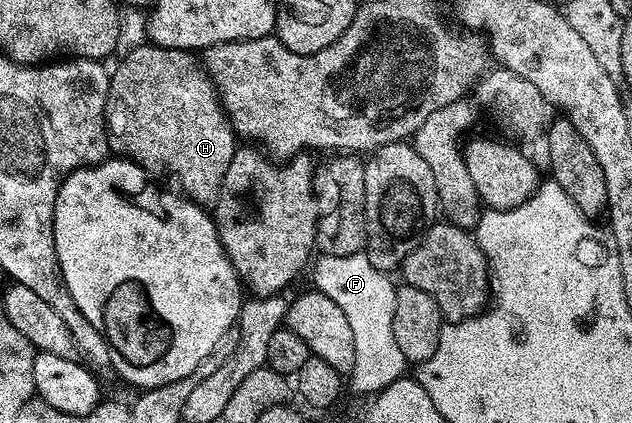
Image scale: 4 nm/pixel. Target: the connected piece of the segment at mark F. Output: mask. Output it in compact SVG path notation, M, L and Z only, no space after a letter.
M364 252L354 256L325 254L317 257L315 262L316 271L312 274L316 281L315 289L342 308L354 332L354 368L350 371L352 386L360 394L375 396L406 374L406 363L393 331L397 283L392 283L385 271L374 268Z

